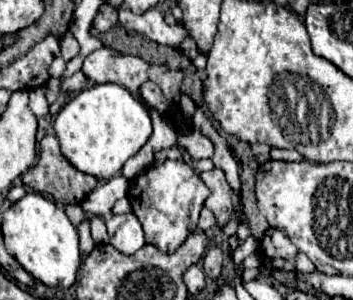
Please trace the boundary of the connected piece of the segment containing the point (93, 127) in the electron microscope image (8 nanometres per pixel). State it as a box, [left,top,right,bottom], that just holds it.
[55,84,151,180]

